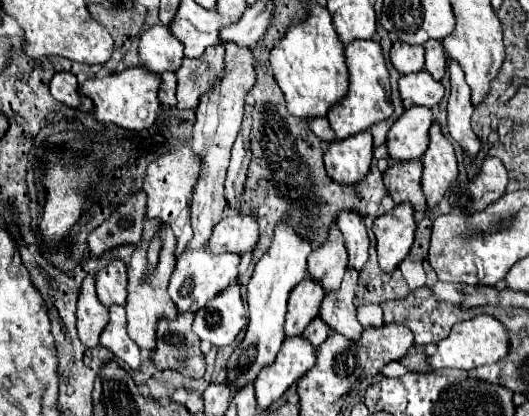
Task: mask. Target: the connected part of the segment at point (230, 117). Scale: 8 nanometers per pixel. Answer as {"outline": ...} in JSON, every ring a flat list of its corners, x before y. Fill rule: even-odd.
{"outline":[[235,42,225,44,225,70,221,74,221,80,213,86,211,92,207,92,199,106,197,106,197,122,193,128,193,142,191,148,195,154,201,158,201,170,199,178,193,190,193,200,191,200,191,224,193,224,193,238,187,244,187,248,203,248,207,244,207,238,211,236,213,228,221,222,225,214,225,196,223,196,223,184,225,184,225,174,229,166,229,154,231,146,237,138,237,132,241,128,243,120,243,110,245,110,245,96,253,88,257,70,255,70,255,56,251,46,237,46]]}

